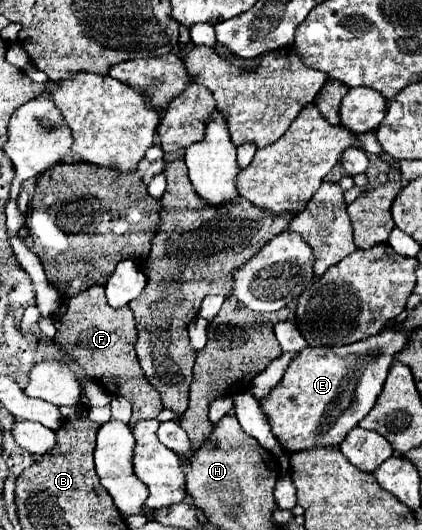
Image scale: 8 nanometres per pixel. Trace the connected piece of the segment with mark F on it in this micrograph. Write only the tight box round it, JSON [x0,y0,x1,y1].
[52,285,162,425]

